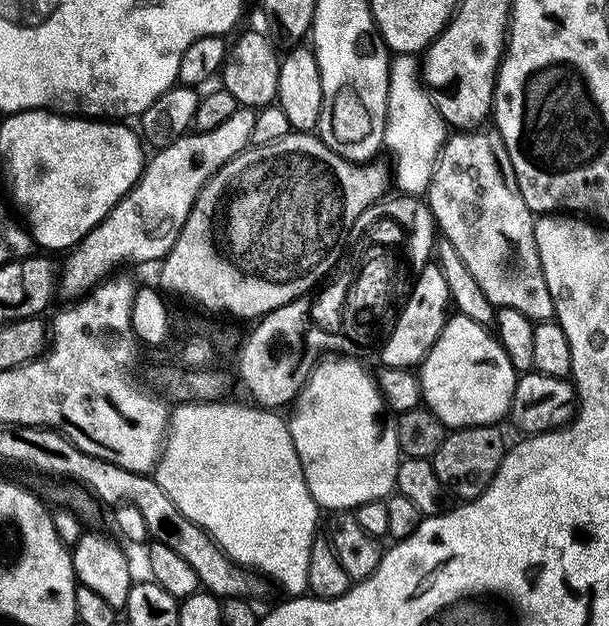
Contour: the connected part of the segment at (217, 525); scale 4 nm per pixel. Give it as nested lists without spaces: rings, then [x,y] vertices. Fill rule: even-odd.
[[[232,403],[181,404],[171,413],[168,439],[164,442],[164,455],[160,457],[158,465],[160,485],[162,490],[166,490],[166,494],[170,494],[170,502],[174,502],[174,506],[178,506],[178,510],[182,510],[182,514],[186,514],[186,518],[190,518],[190,522],[194,522],[200,528],[206,529],[212,535],[212,539],[220,545],[223,552],[235,564],[240,565],[241,568],[247,568],[261,577],[267,578],[269,581],[272,579],[282,591],[289,592],[287,594],[289,597],[303,597],[309,591],[311,548],[318,537],[316,527],[320,524],[322,509],[310,494],[310,486],[304,477],[302,462],[298,458],[298,450],[294,446],[294,438],[292,437],[289,421],[285,417],[283,420],[280,417],[283,415],[276,410],[265,410],[249,406],[247,403],[244,403],[245,405]]]

